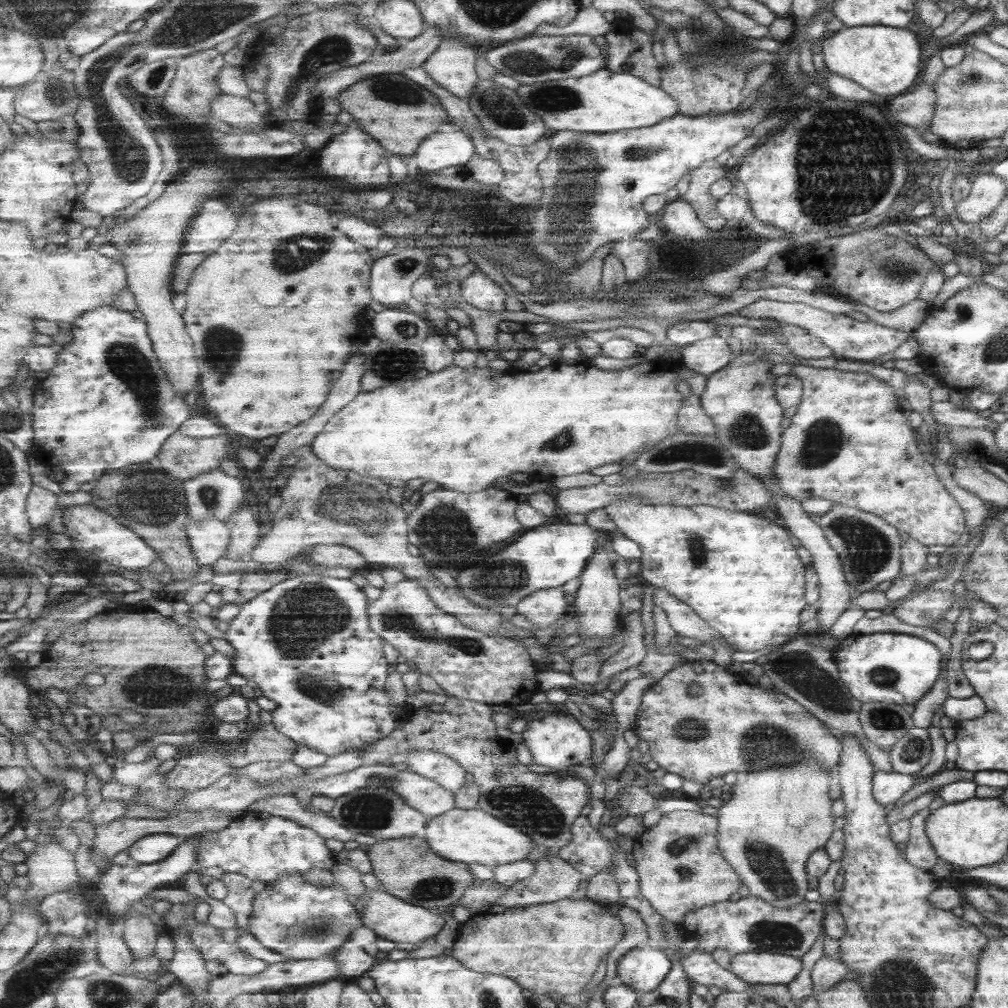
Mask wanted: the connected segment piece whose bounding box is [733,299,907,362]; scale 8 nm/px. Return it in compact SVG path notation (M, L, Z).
M758 299L733 313L749 318L751 324L756 322L757 319L773 319L778 323L781 322L781 324L799 326L809 336L813 336L819 342L822 342L822 345L830 350L833 357L853 360L853 362L869 362L882 354L891 353L905 341L907 336L905 332L881 326L870 320L861 322L843 313L828 313L804 303L781 302L776 301L776 299Z

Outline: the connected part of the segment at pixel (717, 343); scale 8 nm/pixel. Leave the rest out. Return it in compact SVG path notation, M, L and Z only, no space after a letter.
M719 335L682 347L681 351L681 363L707 378L725 368L735 357L729 342Z

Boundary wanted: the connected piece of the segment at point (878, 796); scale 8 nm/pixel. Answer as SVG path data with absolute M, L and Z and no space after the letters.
M874 771L872 776L871 794L875 802L894 804L901 797L903 792L907 792L914 785L912 775L901 774L895 771L881 772Z

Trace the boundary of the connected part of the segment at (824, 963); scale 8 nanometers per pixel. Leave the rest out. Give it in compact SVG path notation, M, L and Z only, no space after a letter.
M822 954L810 970L812 994L815 996L818 992L827 990L830 986L849 977L846 966L839 959Z

